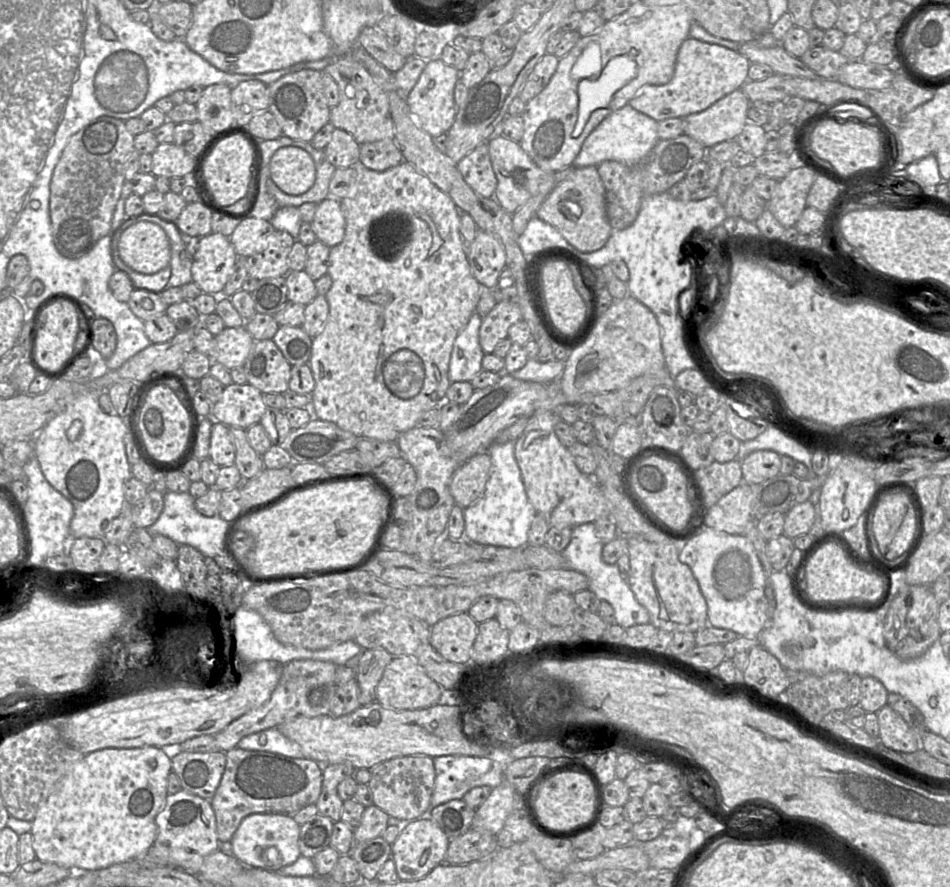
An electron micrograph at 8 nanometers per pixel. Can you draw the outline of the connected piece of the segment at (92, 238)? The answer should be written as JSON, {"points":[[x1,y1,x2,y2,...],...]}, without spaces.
{"points":[[109,116,90,121,70,138,56,165,50,195,52,238,58,253,67,259,83,257,110,232,115,209,126,182,126,162,135,150,135,136,128,131,125,122]]}

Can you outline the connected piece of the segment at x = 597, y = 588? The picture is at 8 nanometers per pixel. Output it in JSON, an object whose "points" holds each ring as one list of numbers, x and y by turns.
{"points":[[585,523,573,527,570,543,561,553,565,566,584,574,588,580,588,589,592,591,600,601,608,602,615,612,615,623,624,629,635,625,650,623,650,615,635,598,628,582,621,575,617,564,609,565,602,559,604,544,595,534,593,523]]}

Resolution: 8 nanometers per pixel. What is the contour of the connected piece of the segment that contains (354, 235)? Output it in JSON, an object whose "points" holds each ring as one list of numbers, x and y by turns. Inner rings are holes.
{"points":[[402,161,385,171,374,171,357,165,356,181,352,191,341,199,346,220,345,236,341,243,330,248,328,274,332,286,326,294,329,316,322,331,312,340,312,354,309,360,315,387,310,395,310,409,314,418,335,423,341,429,358,438,372,438,379,441,395,441,403,432,416,426,422,415,446,400,450,386,449,363,454,341,476,312,482,286,475,279,466,255,460,232,462,212,451,197,440,190,412,164]]}

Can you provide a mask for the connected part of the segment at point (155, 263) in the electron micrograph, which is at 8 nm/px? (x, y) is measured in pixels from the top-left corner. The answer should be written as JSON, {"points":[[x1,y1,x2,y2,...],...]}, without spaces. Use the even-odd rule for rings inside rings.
{"points":[[139,222,129,227,119,241,122,261,140,274,155,274,170,265,170,242,157,224]]}

